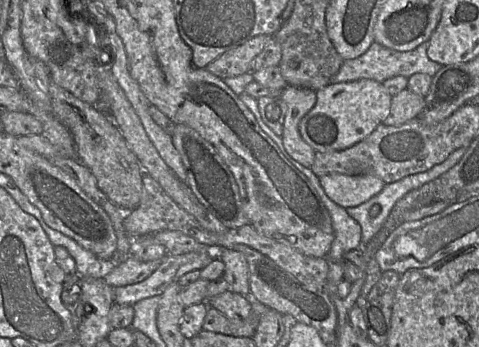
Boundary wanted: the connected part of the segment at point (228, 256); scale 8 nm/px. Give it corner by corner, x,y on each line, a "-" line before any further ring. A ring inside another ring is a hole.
227,248
216,250
216,258
225,264
223,278
228,283
228,291
251,298
249,267
243,253

